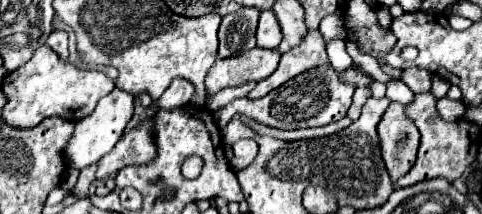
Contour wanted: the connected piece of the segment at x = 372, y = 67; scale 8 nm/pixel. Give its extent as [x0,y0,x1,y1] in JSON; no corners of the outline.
[346,39,393,83]

